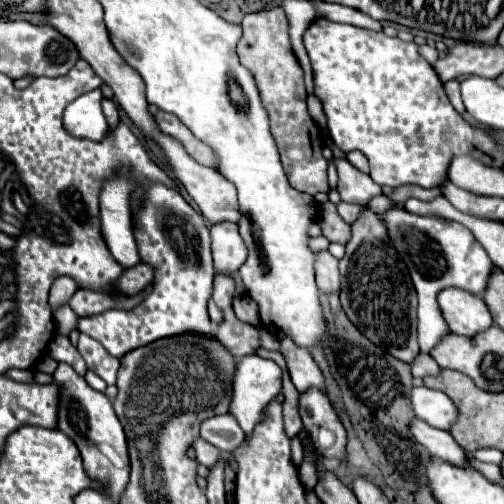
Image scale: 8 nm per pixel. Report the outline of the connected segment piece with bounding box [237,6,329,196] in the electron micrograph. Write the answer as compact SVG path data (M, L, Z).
M279 6L247 14L241 22L243 38L237 44L237 56L243 66L253 74L263 108L271 120L271 134L277 142L281 164L291 186L303 194L329 192L327 160L321 154L323 140L319 128L307 112L307 92L303 84L303 70L299 68L289 44L287 16Z

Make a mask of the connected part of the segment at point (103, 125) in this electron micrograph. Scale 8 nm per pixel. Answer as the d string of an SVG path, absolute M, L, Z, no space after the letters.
M101 90L87 92L73 100L65 108L63 126L75 138L89 138L93 142L103 140L107 132L107 122L101 112Z

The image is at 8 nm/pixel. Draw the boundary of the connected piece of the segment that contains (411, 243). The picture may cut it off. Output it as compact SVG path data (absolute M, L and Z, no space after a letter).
M403 206L391 208L391 212L381 212L379 218L383 220L387 234L399 252L401 260L405 262L413 286L419 296L419 346L421 352L431 352L431 348L449 334L449 328L439 312L437 292L443 288L461 288L473 294L483 294L487 286L487 278L491 274L491 258L479 246L475 236L463 226L453 220L443 220L437 216L417 216L407 212Z

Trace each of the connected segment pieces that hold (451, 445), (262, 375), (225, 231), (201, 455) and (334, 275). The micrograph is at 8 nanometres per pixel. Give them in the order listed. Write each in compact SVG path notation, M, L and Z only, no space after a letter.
M419 418L409 420L407 426L409 426L409 432L413 434L413 438L419 444L423 444L431 456L437 456L441 460L451 460L451 464L457 464L457 466L467 466L465 464L467 452L453 440L453 436L447 430L433 428Z
M257 354L243 356L237 360L235 366L235 380L233 380L233 396L231 396L231 408L229 414L237 420L237 424L243 428L244 433L251 433L255 424L263 420L265 408L275 396L281 392L281 368L273 360L265 360Z
M221 222L211 226L211 238L213 238L215 272L235 274L247 260L247 246L239 236L237 224Z
M197 438L191 446L195 448L195 460L197 460L199 464L205 464L207 468L211 468L211 466L223 456L223 452L221 452L219 448L215 448L213 444L205 442L203 438Z
M327 250L317 252L315 256L315 280L317 288L325 294L339 292L339 268L337 258L333 258Z

